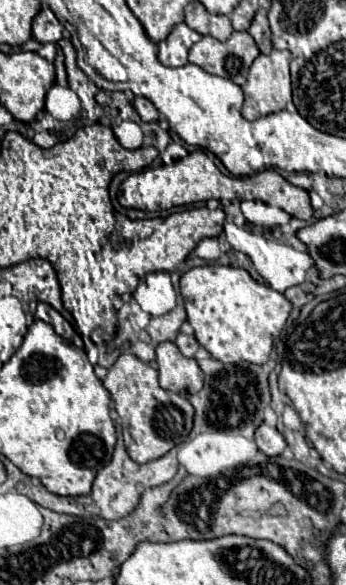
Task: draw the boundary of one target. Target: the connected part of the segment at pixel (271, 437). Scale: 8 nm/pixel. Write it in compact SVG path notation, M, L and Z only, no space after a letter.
M260 424L260 426L256 428L254 440L256 440L258 448L260 448L266 456L280 456L282 450L286 448L284 436L282 436L276 428L272 428L272 426L268 426L268 424Z

